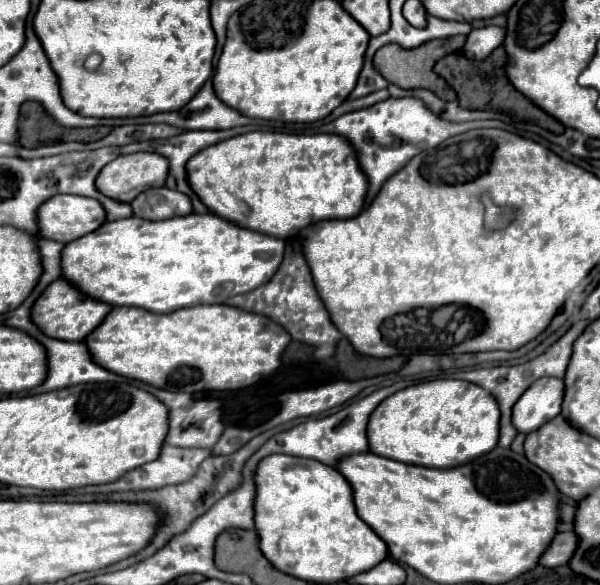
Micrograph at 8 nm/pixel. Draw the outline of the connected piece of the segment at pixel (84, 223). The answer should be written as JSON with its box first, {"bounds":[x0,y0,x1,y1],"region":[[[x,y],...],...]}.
{"bounds":[37,195,107,243],"region":[[[55,195],[37,211],[41,235],[59,243],[75,241],[107,221],[105,207],[91,197]]]}

